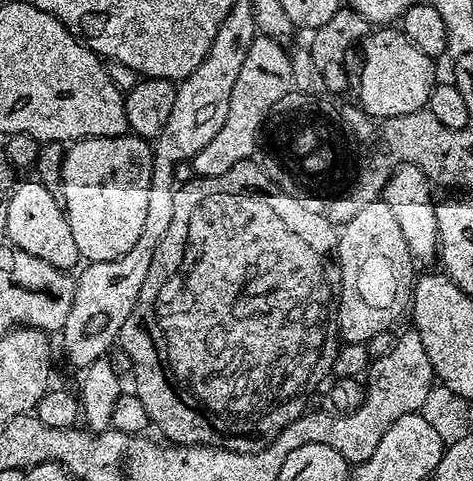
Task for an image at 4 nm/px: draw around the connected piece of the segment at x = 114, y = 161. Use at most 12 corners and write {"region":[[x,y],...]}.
{"region":[[91,136],[66,149],[61,203],[84,261],[133,250],[152,145]]}

